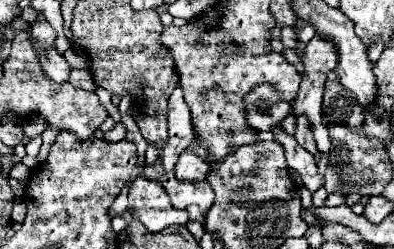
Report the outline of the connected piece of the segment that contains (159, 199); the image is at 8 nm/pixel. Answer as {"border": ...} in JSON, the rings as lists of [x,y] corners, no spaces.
{"border":[[[139,176],[129,188],[131,216],[147,226],[149,232],[161,232],[167,226],[187,224],[189,216],[185,210],[175,210],[161,182],[151,182]]]}

